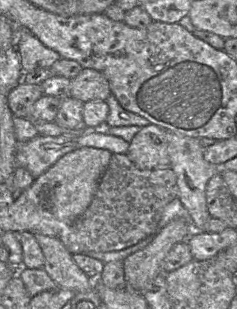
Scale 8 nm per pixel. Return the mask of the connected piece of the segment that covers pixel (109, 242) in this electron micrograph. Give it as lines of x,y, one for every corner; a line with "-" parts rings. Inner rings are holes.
112,154
101,176
96,192
87,209
59,236
71,254
120,251
137,244
151,234
156,234
164,207
177,197
176,175
170,167
151,170
137,168
127,154

